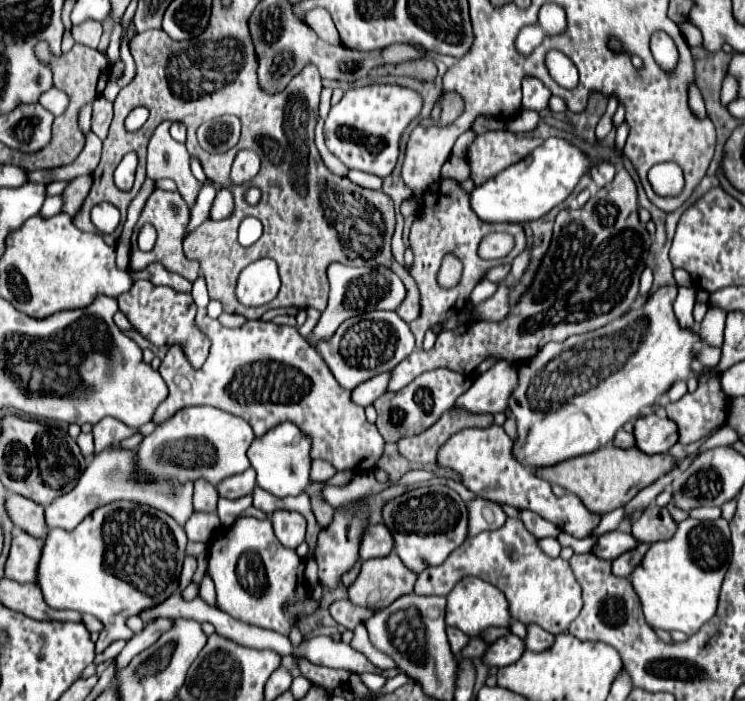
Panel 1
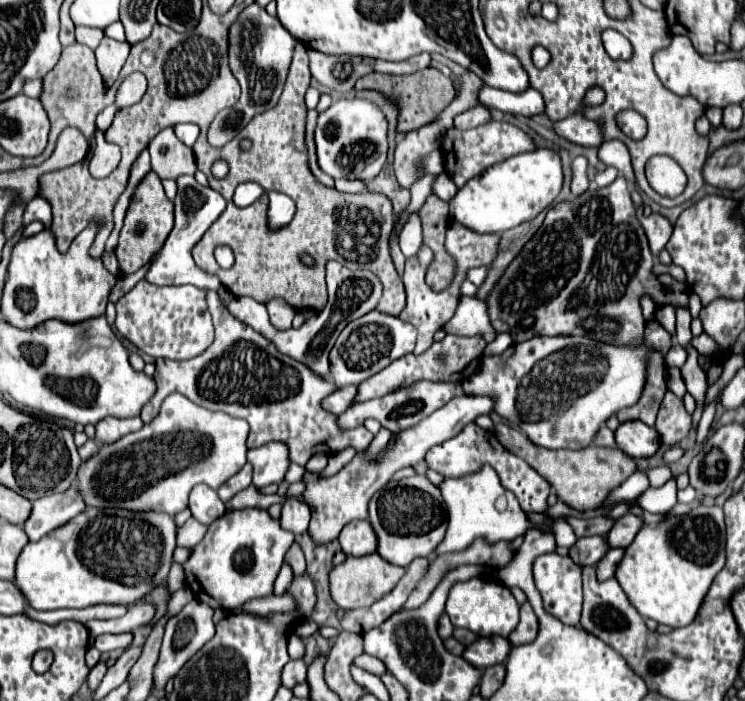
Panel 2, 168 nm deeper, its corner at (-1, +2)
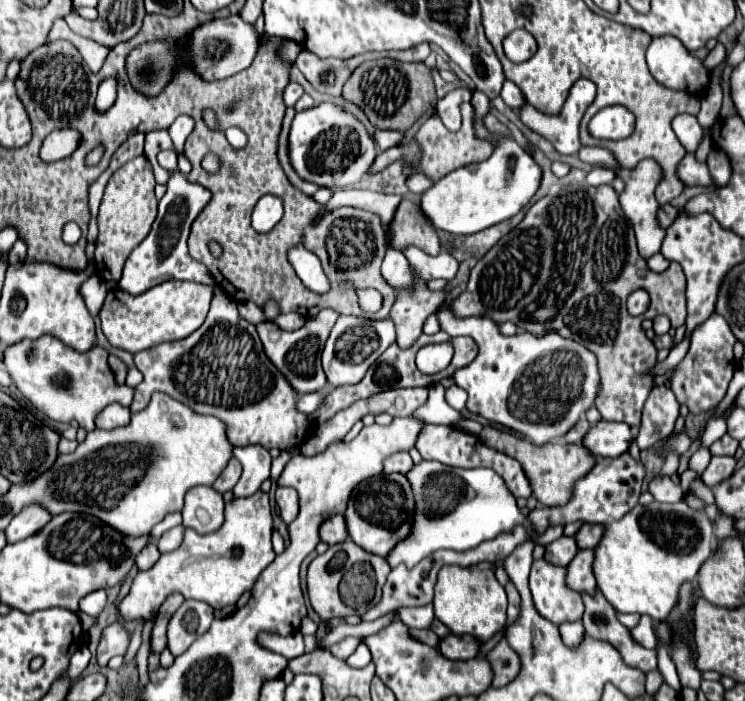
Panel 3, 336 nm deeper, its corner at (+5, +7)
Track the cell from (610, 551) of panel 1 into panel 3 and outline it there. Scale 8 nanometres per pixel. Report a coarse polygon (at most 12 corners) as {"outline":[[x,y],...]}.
{"outline":[[573,537],[545,545],[549,563],[567,567],[577,553]]}

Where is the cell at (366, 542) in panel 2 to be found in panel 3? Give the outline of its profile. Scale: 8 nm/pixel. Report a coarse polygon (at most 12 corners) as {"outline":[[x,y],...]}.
{"outline":[[331,515],[319,527],[319,537],[327,545],[347,539],[343,515]]}

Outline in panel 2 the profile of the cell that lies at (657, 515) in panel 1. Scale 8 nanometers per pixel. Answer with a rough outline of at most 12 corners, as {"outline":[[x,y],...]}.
{"outline":[[625,514],[607,534],[611,548],[627,548],[643,518]]}

